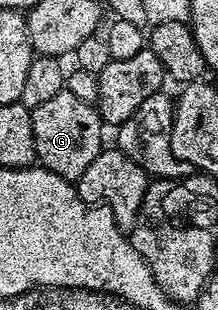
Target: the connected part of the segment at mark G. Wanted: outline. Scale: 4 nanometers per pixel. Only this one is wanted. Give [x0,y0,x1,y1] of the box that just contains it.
[32,91,101,183]

